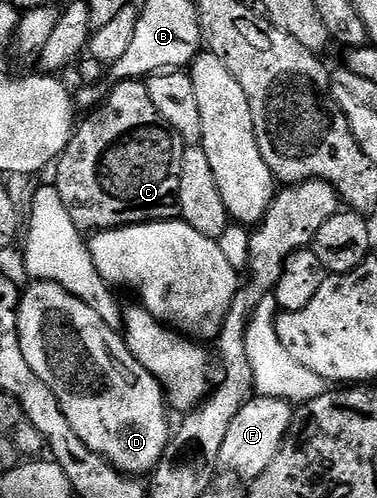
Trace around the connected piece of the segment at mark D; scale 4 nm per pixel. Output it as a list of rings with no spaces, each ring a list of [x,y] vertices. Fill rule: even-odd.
[[[33,280],[31,284],[28,290],[23,290],[20,310],[16,312],[20,346],[22,355],[26,355],[26,363],[30,363],[34,375],[38,375],[54,399],[58,399],[58,407],[62,407],[66,423],[70,423],[74,435],[78,435],[78,439],[82,439],[90,451],[106,459],[118,472],[133,479],[151,474],[159,468],[168,453],[170,440],[170,409],[163,389],[134,359],[123,336],[110,328],[102,315],[94,311],[94,307],[86,307],[82,299],[70,295],[53,281]]]

